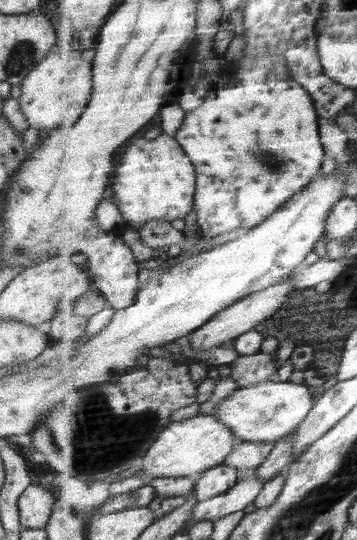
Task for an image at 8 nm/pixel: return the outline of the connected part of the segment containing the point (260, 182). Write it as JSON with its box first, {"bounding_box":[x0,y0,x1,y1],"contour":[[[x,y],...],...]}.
{"bounding_box":[177,55,328,237],"contour":[[[277,55],[264,56],[263,59],[255,60],[244,58],[239,64],[241,64],[241,68],[247,68],[247,80],[237,82],[237,86],[229,86],[229,88],[215,90],[212,87],[207,92],[203,104],[195,110],[188,112],[183,128],[181,128],[177,136],[178,141],[184,146],[186,153],[192,158],[198,169],[198,191],[195,209],[197,210],[201,237],[219,236],[219,234],[233,232],[237,228],[247,228],[250,230],[263,224],[283,205],[287,204],[294,196],[299,195],[300,192],[303,192],[314,182],[321,173],[321,168],[323,168],[323,158],[325,158],[325,154],[328,154],[327,148],[321,142],[321,132],[319,132],[320,116],[314,96],[307,87],[304,87],[302,84],[299,84],[299,81],[295,80],[294,73],[290,71],[289,63],[287,63],[287,58]]]}

